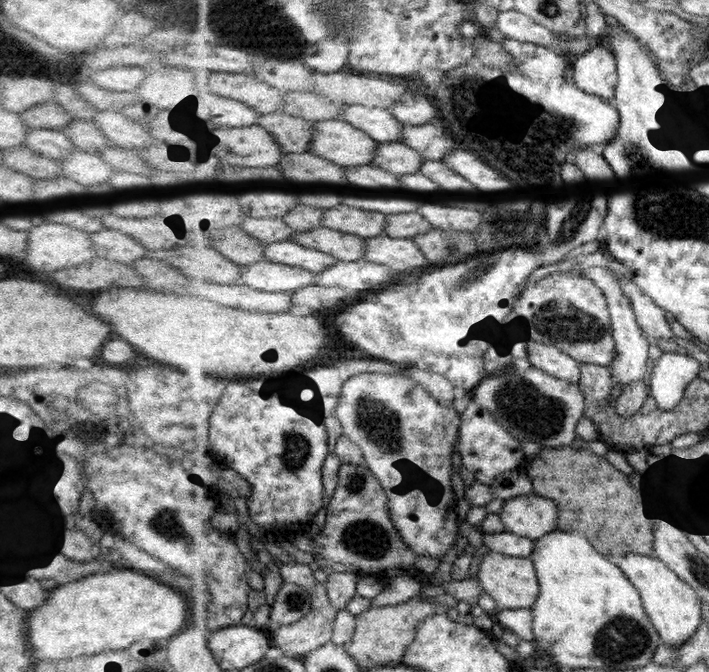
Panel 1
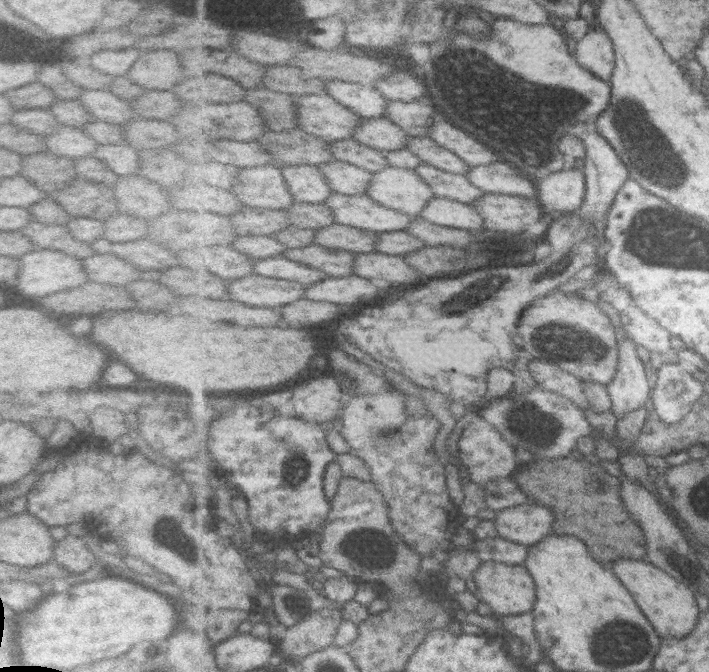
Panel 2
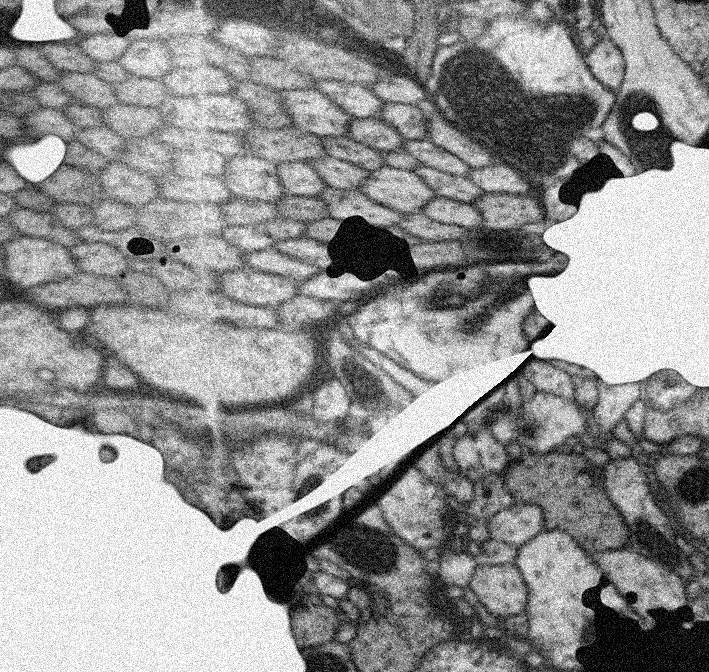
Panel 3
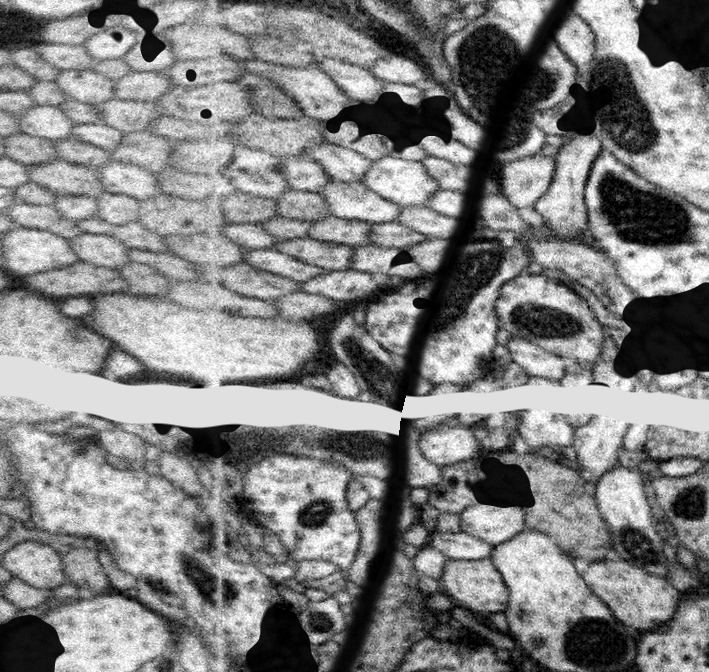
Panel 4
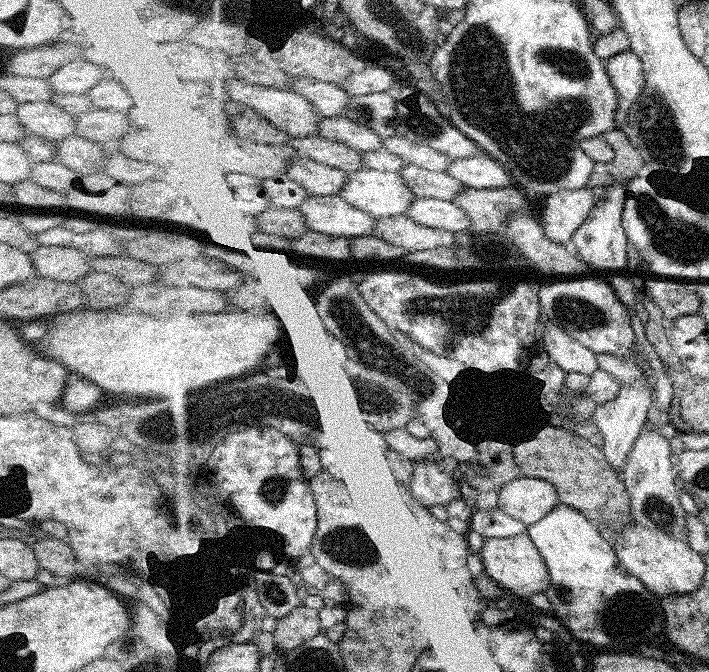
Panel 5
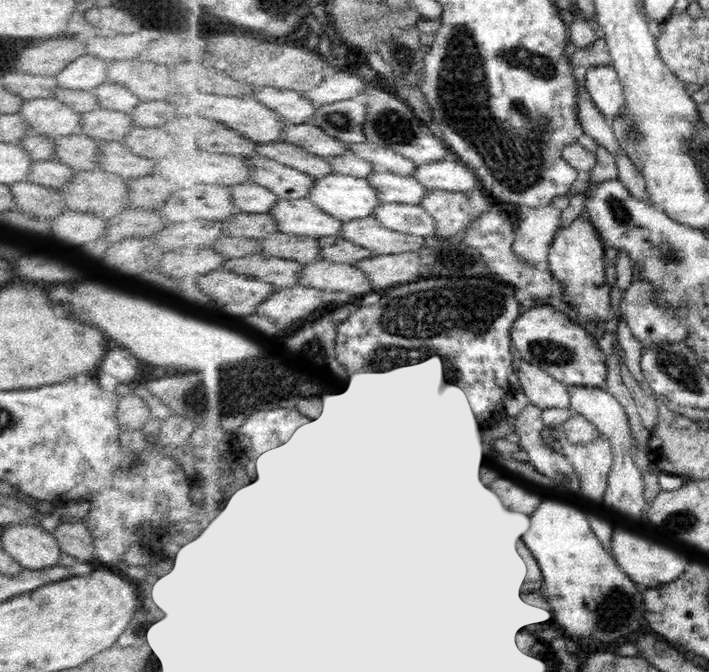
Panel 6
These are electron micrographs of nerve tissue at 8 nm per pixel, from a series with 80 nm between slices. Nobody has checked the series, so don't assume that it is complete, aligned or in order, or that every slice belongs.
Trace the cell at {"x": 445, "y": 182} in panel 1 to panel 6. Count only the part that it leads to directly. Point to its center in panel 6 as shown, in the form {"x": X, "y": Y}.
{"x": 385, "y": 160}

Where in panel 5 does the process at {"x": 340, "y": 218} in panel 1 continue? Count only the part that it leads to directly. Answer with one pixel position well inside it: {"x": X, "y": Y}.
{"x": 313, "y": 246}

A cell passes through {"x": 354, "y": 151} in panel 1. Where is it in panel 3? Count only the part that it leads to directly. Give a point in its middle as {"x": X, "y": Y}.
{"x": 313, "y": 111}

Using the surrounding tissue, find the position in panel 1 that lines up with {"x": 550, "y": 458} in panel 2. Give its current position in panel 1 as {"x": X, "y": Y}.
{"x": 549, "y": 444}

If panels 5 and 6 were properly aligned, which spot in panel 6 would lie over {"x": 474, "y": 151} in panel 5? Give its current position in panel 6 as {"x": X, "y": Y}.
{"x": 452, "y": 158}

